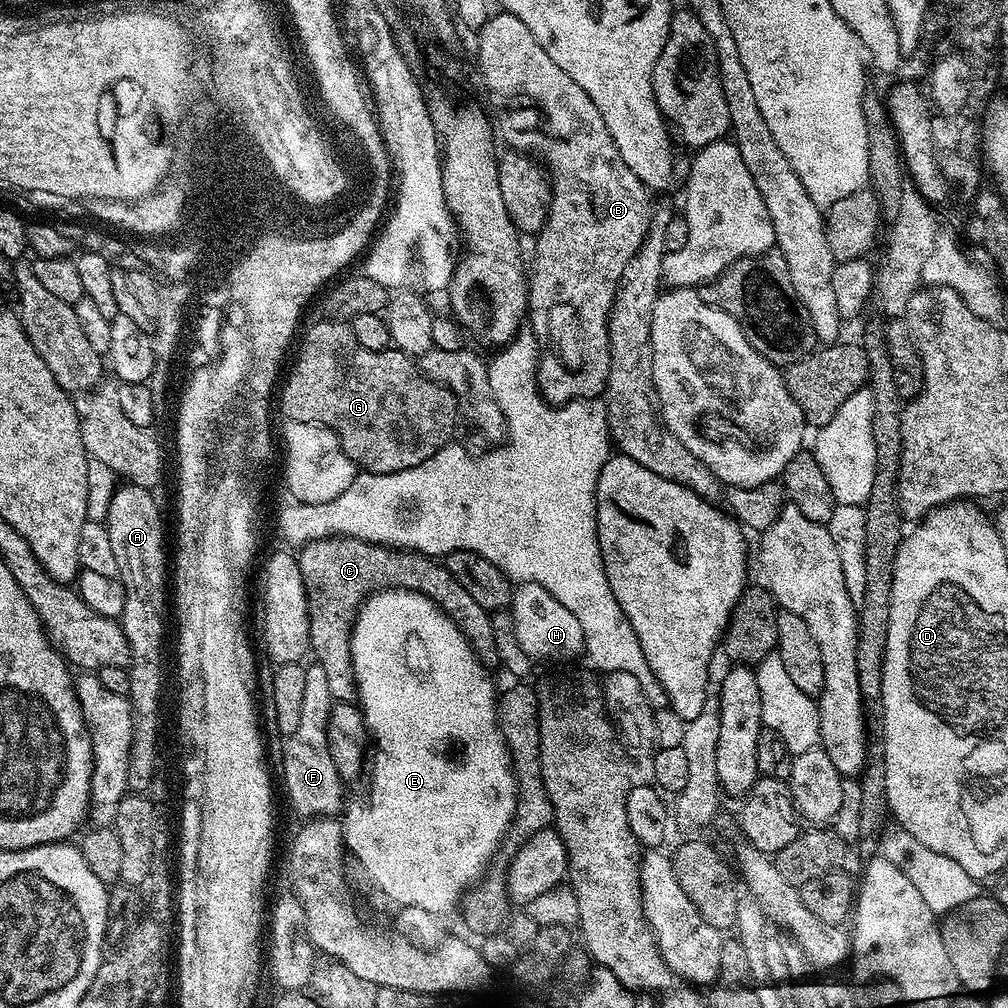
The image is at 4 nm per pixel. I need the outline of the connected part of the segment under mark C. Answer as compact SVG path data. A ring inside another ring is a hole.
M351 538L312 540L299 549L298 559L302 570L302 586L306 586L308 599L308 639L314 656L316 652L317 661L327 661L327 656L332 652L336 620L355 621L360 605L369 596L397 586L430 597L459 624L465 638L472 641L472 648L484 663L490 664L497 659L492 616L478 605L474 594L470 594L470 590L466 590L466 586L462 586L439 559L426 556L423 552L367 544L365 540Z

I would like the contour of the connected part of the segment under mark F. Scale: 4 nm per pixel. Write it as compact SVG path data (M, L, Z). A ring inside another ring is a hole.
M312 662L305 667L305 691L302 693L298 729L285 739L282 758L282 776L291 806L302 818L334 816L344 806L344 781L336 770L329 753L328 727L332 712L330 676L323 663ZM344 800L344 801L343 801Z

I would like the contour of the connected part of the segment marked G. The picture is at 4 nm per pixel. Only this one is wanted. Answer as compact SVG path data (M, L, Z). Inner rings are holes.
M336 318L323 319L318 321L317 324L309 326L308 333L305 334L304 341L300 344L300 353L297 354L296 361L292 364L292 373L289 374L288 381L284 384L284 389L279 389L280 408L285 412L285 417L288 420L321 424L322 427L329 428L339 438L342 450L352 459L352 463L356 465L357 469L366 472L377 472L378 474L410 470L414 466L426 462L426 458L430 458L438 450L442 450L448 444L453 443L455 436L452 435L456 432L456 420L458 421L458 405L456 396L450 389L425 376L420 370L419 363L408 354L392 346L383 348L381 352L378 350L366 350L366 346L362 346L358 342L358 338L354 338L351 327L347 323L341 322Z

